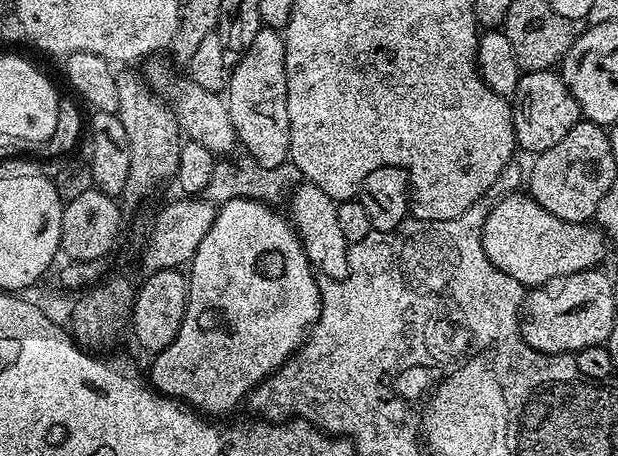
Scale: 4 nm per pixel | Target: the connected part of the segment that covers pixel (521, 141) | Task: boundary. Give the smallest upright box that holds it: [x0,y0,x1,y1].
[510,71,581,153]

